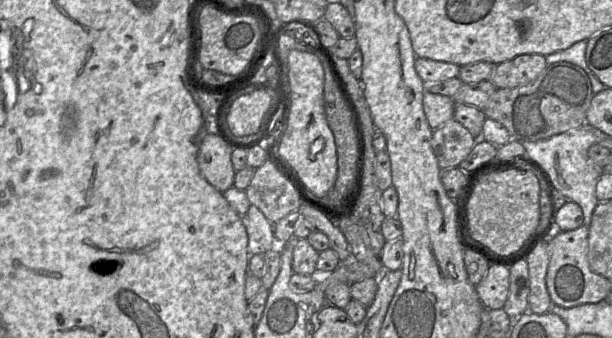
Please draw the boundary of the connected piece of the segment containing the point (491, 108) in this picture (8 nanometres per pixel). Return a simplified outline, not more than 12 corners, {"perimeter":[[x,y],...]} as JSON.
{"perimeter":[[547,64],[532,82],[497,88],[482,110],[512,140],[581,127],[587,73]]}

